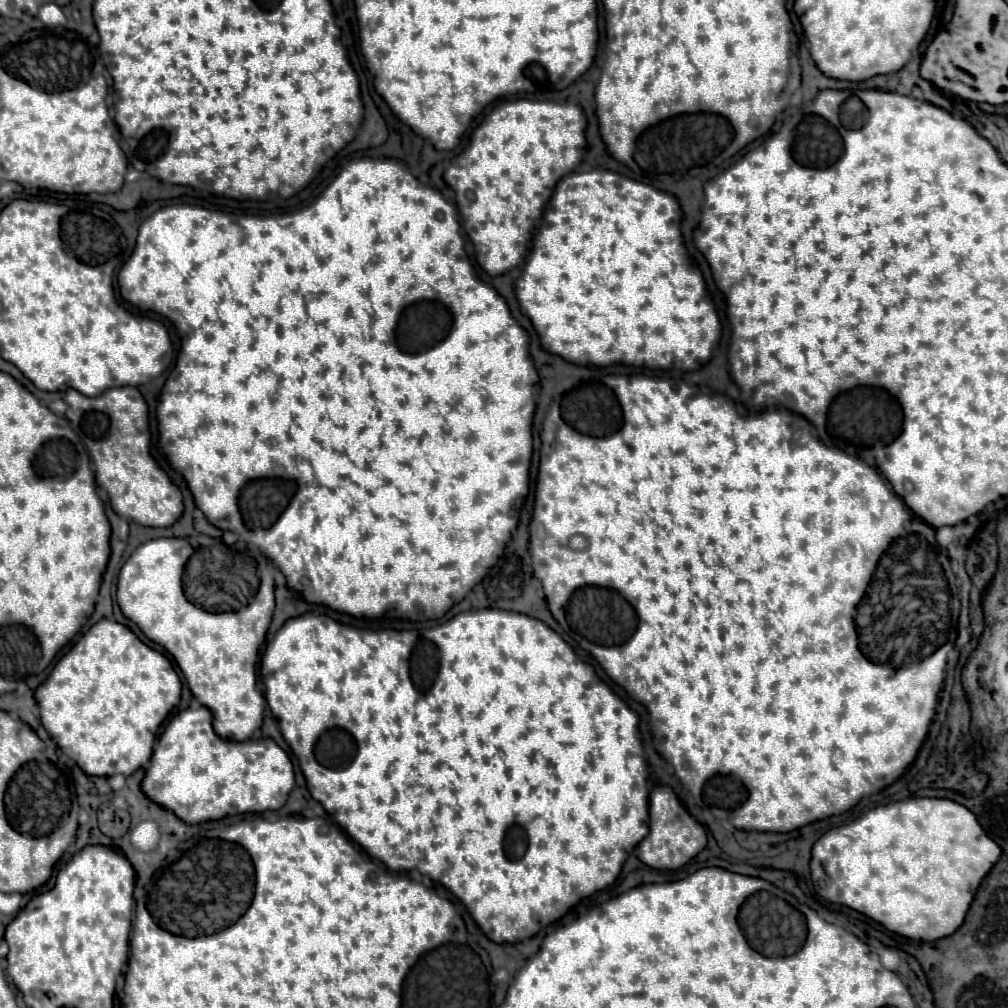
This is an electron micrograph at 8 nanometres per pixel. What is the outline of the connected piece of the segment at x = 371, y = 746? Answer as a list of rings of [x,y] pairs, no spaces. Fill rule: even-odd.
[[[486,608],[486,610],[476,610],[476,612],[460,612],[456,614],[452,620],[438,624],[434,628],[426,628],[426,630],[364,630],[364,628],[352,628],[348,624],[336,622],[334,618],[326,616],[326,614],[302,614],[296,618],[290,618],[284,622],[284,626],[276,632],[274,640],[268,644],[266,654],[262,658],[262,676],[264,676],[264,694],[266,694],[266,702],[272,710],[272,714],[276,716],[276,720],[280,722],[280,730],[282,736],[286,738],[286,742],[290,744],[290,748],[294,750],[300,768],[306,776],[308,782],[308,790],[310,794],[326,808],[328,814],[332,814],[336,818],[336,822],[348,830],[348,834],[352,836],[352,840],[356,840],[364,850],[368,850],[368,854],[380,862],[384,862],[390,870],[396,872],[410,872],[410,870],[420,870],[420,874],[430,876],[432,880],[444,884],[454,896],[458,896],[468,912],[472,914],[472,918],[478,922],[478,926],[482,928],[482,932],[486,932],[486,936],[496,942],[496,944],[504,944],[504,942],[520,942],[526,938],[532,938],[534,934],[538,934],[544,926],[548,926],[550,922],[556,922],[558,918],[562,918],[574,904],[578,904],[578,900],[592,896],[594,892],[610,886],[620,870],[624,860],[628,858],[628,854],[638,846],[638,842],[648,834],[650,830],[650,816],[648,816],[648,788],[646,788],[646,778],[648,778],[648,766],[644,760],[644,748],[640,742],[640,734],[638,734],[638,724],[640,724],[640,716],[620,698],[612,692],[612,688],[608,688],[604,682],[598,680],[596,670],[592,664],[582,662],[574,650],[566,644],[566,640],[556,634],[552,628],[548,628],[542,620],[520,614],[520,612],[508,612],[508,610],[498,610],[498,608]]]

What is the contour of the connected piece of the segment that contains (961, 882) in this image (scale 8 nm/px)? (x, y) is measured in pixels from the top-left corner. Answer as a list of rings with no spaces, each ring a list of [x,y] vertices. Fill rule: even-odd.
[[[908,798],[876,806],[852,824],[832,828],[812,848],[812,880],[820,896],[850,906],[914,940],[938,940],[960,928],[982,878],[1000,858],[1000,846],[982,830],[974,812],[948,798]]]

